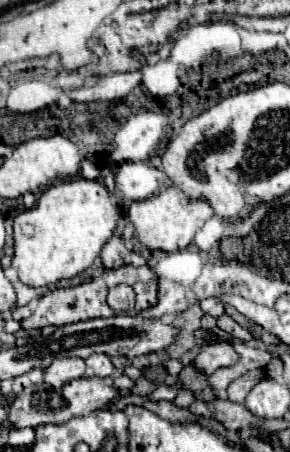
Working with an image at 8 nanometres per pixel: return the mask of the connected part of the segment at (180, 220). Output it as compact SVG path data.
M176 185L144 201L134 201L128 209L128 219L134 225L140 243L144 243L150 249L160 249L160 251L186 249L192 243L194 233L202 229L206 219L210 219L212 215L214 215L214 209L208 205L208 201L200 201L200 199L192 201Z

